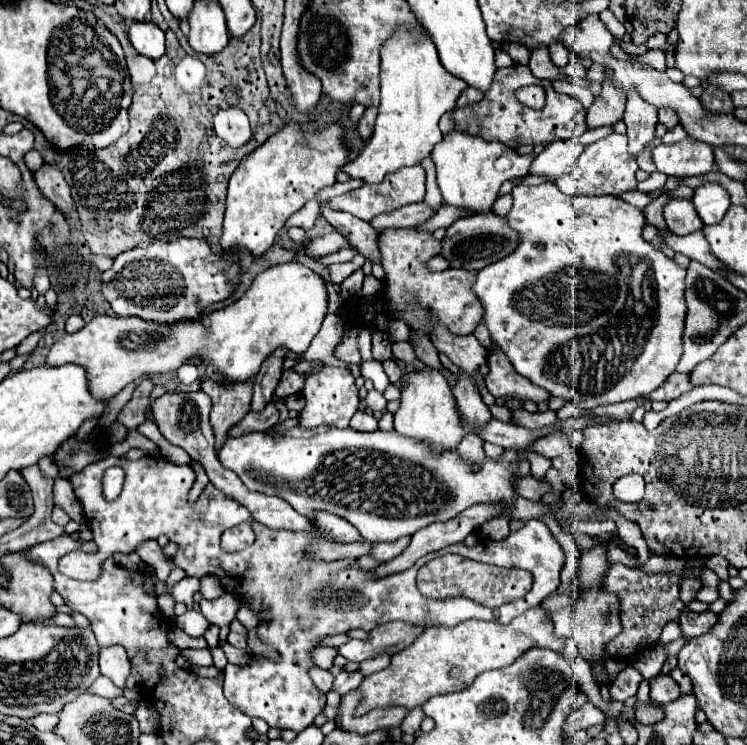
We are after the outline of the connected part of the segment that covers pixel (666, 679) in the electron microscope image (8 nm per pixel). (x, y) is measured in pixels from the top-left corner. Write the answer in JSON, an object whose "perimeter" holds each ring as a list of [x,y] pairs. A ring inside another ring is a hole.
{"perimeter":[[[657,676],[651,680],[651,698],[661,704],[675,702],[681,696],[677,682],[671,676]]]}

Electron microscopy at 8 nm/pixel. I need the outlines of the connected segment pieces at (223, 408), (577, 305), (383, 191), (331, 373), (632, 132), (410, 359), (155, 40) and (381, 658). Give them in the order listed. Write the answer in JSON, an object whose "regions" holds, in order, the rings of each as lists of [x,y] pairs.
{"regions":[[[[253,378],[239,384],[219,384],[213,380],[203,380],[201,390],[213,400],[211,426],[215,432],[215,450],[219,450],[223,446],[223,440],[227,440],[227,430],[243,420],[243,416],[251,408],[249,404],[253,394]]],[[[553,182],[539,184],[539,186],[521,184],[521,188],[513,188],[511,194],[513,194],[513,210],[507,216],[507,222],[513,230],[519,232],[521,244],[507,258],[479,270],[477,282],[473,286],[473,292],[479,296],[481,304],[485,306],[483,322],[487,324],[493,342],[509,356],[511,364],[519,374],[527,376],[533,384],[545,388],[551,396],[561,396],[567,402],[577,404],[579,410],[593,410],[601,404],[635,400],[659,388],[671,376],[683,352],[681,336],[683,336],[683,320],[685,320],[685,296],[683,296],[685,268],[677,266],[671,258],[667,258],[663,252],[655,250],[649,242],[641,238],[641,230],[645,226],[643,212],[615,196],[567,196]]],[[[417,164],[417,166],[401,168],[393,174],[389,174],[381,184],[363,184],[361,188],[357,188],[353,192],[337,196],[331,200],[331,206],[345,210],[349,214],[355,214],[365,222],[371,222],[377,214],[387,214],[401,206],[407,206],[413,202],[423,202],[423,198],[425,198],[425,170],[421,164]]],[[[321,368],[315,374],[309,374],[301,392],[307,400],[303,412],[301,412],[301,426],[305,428],[315,428],[321,424],[337,426],[337,428],[347,428],[351,416],[357,412],[359,406],[359,390],[355,386],[353,374],[347,368]]],[[[629,92],[623,120],[627,124],[629,150],[641,150],[655,136],[657,108],[643,102],[637,92]]],[[[393,342],[393,356],[403,360],[407,366],[413,364],[415,358],[417,358],[415,350],[413,350],[413,346],[409,342]]],[[[131,22],[129,40],[139,54],[149,56],[151,60],[157,60],[165,54],[165,34],[153,22]]],[[[381,654],[373,659],[363,661],[360,665],[359,672],[364,676],[378,672],[389,666],[391,657],[388,654]]]]}

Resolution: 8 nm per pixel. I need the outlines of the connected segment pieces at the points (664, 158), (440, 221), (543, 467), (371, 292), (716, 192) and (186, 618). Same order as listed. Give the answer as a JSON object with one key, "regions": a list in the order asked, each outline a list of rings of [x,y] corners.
{"regions":[[[[689,136],[681,142],[661,144],[653,150],[653,162],[657,170],[667,176],[697,176],[713,170],[713,148],[711,144],[701,144],[701,140],[691,140]]],[[[439,208],[439,212],[433,216],[433,220],[427,220],[425,224],[421,224],[419,228],[427,228],[427,230],[437,230],[437,228],[449,228],[457,218],[465,218],[467,212],[459,212],[457,208]]],[[[534,452],[522,453],[521,458],[529,461],[531,467],[534,468],[532,476],[536,479],[544,478],[548,469],[552,466],[551,460]]],[[[373,276],[365,278],[365,284],[363,284],[363,294],[365,296],[379,296],[381,290],[383,290],[383,284],[377,282],[377,278],[373,278]]],[[[703,184],[695,190],[693,204],[695,204],[695,210],[697,210],[699,218],[703,220],[703,224],[709,226],[709,224],[717,224],[725,216],[727,208],[731,206],[731,200],[723,186]]],[[[189,610],[189,612],[185,612],[183,616],[177,616],[177,626],[179,626],[183,632],[187,632],[189,636],[199,638],[199,636],[205,634],[209,622],[205,620],[205,616],[203,616],[201,612]]]]}

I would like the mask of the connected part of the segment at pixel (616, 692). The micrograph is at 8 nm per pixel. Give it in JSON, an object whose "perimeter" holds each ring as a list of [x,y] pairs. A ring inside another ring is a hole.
{"perimeter":[[[627,666],[619,676],[617,680],[614,680],[609,688],[610,696],[613,700],[619,700],[619,702],[625,702],[627,698],[635,696],[637,694],[637,688],[639,688],[639,682],[643,680],[643,676]]]}

